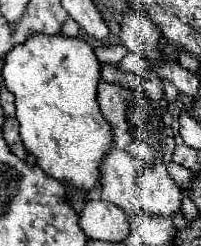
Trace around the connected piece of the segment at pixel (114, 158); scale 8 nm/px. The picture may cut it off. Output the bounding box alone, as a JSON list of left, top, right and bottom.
[101,148,143,218]

